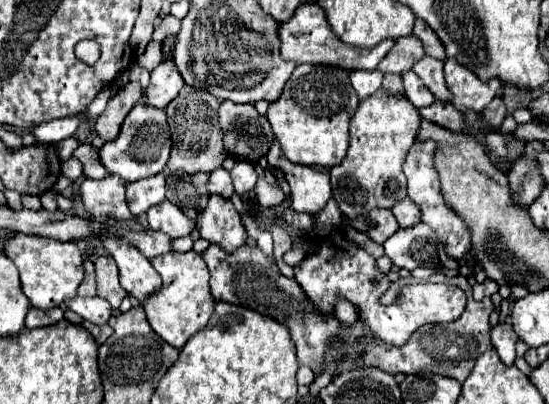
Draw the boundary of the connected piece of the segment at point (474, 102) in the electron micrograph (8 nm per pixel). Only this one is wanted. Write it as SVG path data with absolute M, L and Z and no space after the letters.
M455 59L445 61L445 81L453 93L451 105L455 105L455 109L459 111L483 111L501 87L499 79L481 81L473 71L459 65Z

